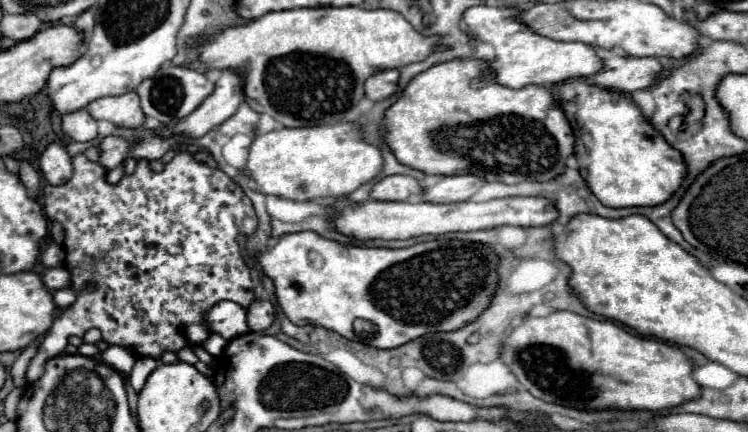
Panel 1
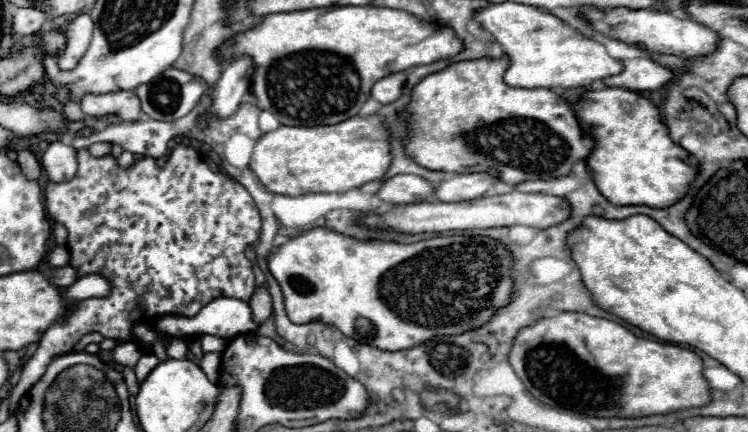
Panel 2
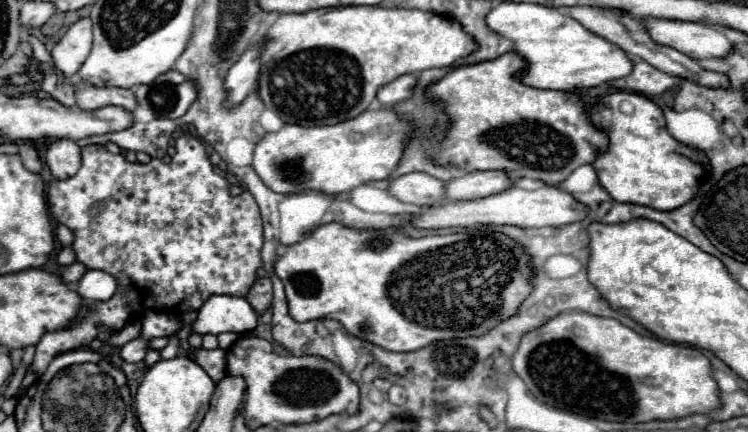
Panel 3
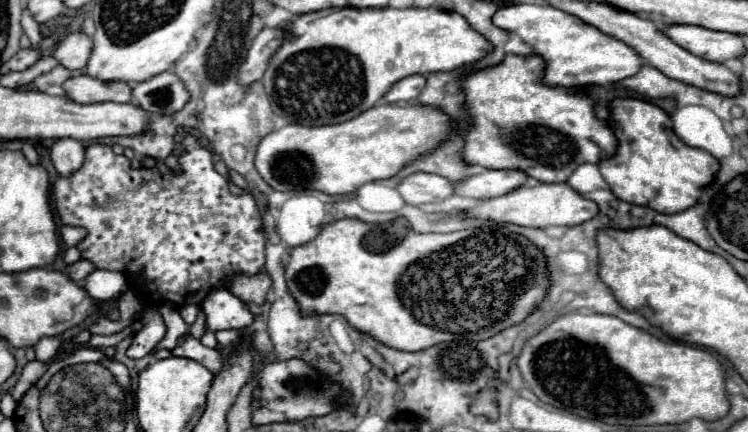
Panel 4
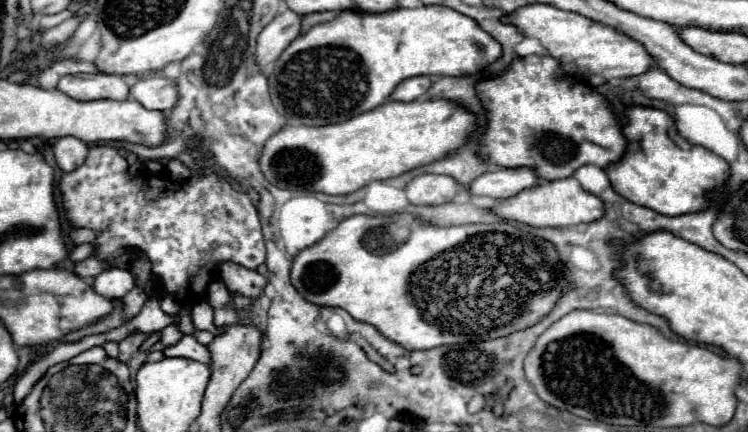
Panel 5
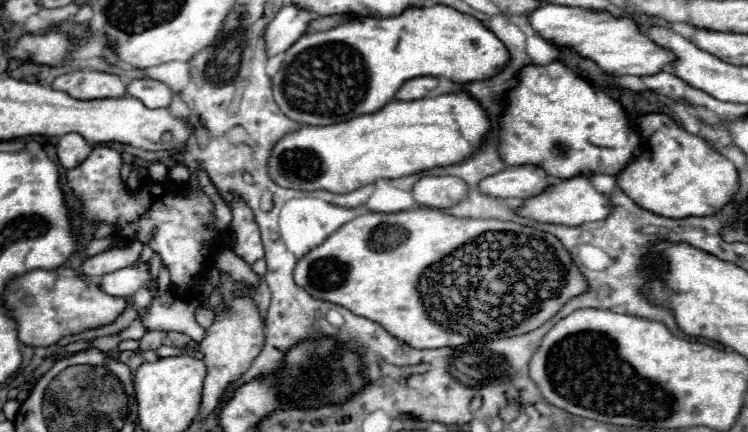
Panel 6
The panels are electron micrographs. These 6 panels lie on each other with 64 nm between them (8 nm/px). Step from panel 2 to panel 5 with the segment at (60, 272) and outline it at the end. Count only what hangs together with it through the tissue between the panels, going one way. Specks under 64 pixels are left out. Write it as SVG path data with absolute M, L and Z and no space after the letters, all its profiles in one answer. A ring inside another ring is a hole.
M90 256L90 258L86 258L86 260L82 260L82 262L78 262L74 266L74 274L80 276L80 278L94 278L102 270L106 270L106 268L110 268L110 266L104 264L104 262L100 262L100 260L96 260L94 256Z

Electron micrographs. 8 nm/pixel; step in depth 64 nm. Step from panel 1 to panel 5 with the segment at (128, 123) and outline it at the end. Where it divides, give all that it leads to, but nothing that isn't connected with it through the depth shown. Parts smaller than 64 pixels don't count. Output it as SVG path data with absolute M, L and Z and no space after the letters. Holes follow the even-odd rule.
M74 74L58 82L58 90L74 100L128 100L130 88L122 76L104 74Z

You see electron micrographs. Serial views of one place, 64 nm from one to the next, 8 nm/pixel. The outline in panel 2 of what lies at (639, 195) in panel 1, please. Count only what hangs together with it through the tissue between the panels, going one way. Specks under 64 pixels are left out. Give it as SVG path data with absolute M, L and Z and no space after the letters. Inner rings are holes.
M624 88L588 90L586 102L580 102L576 116L584 136L594 140L586 166L592 172L596 188L610 204L666 208L686 194L696 168L684 162L688 160L688 152L672 142L668 128L660 120L660 110L648 98Z

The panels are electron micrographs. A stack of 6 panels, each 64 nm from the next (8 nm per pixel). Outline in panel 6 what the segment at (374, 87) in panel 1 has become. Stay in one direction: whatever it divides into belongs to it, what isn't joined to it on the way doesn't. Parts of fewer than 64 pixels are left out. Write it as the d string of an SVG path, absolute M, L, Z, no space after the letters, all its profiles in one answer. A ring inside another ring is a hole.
M418 76L418 78L404 82L394 98L396 100L418 100L418 98L424 98L436 86L438 86L438 80L434 76Z

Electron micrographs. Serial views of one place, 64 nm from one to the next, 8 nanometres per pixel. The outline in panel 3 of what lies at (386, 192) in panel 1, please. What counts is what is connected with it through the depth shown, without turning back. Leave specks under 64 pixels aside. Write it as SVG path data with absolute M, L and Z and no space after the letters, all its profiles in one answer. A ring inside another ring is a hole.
M412 172L392 180L388 192L400 202L430 206L444 200L444 182L422 172Z

